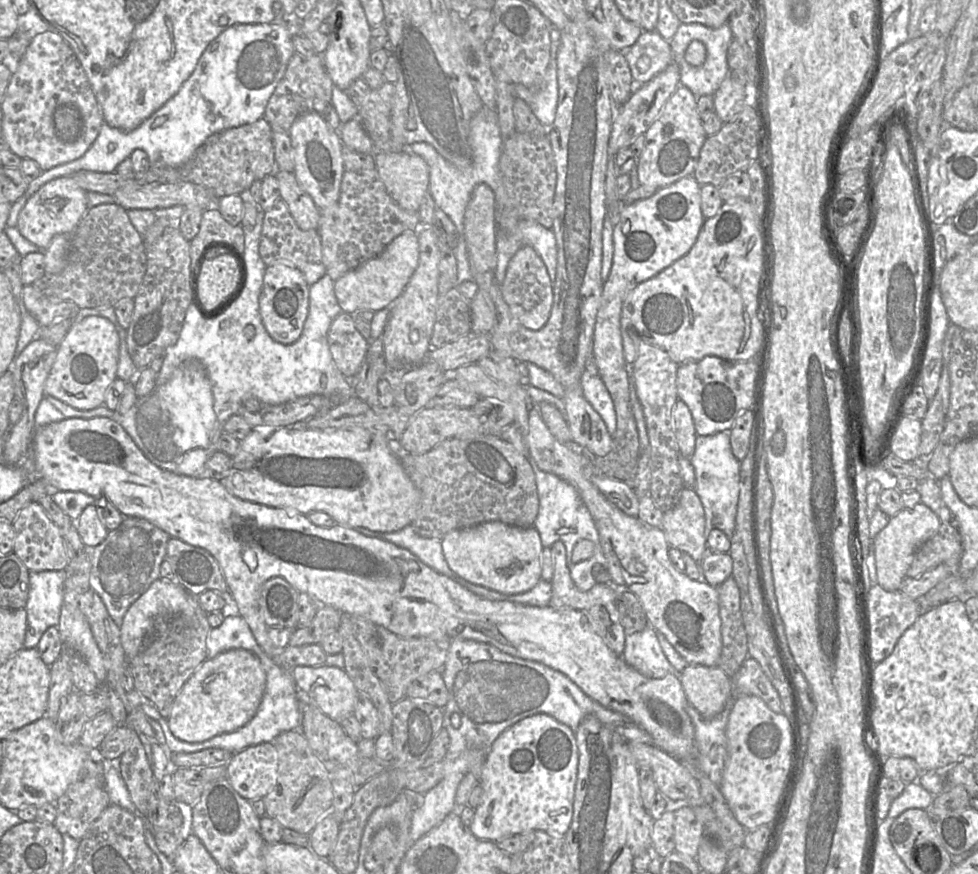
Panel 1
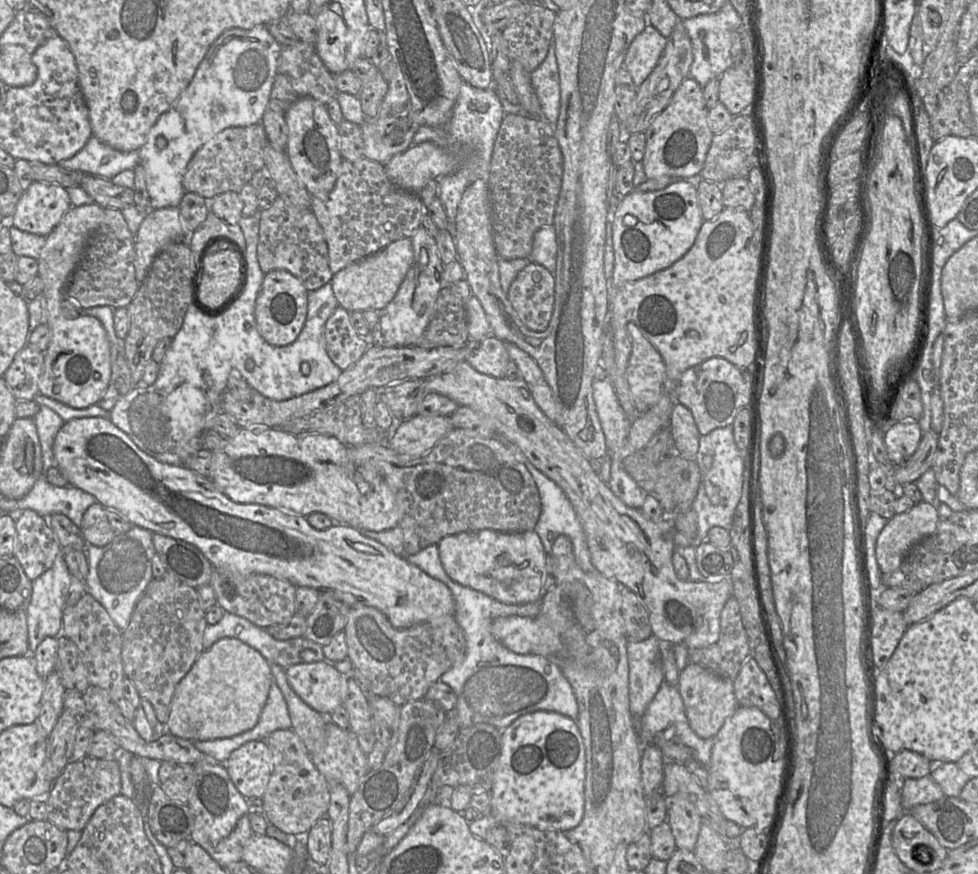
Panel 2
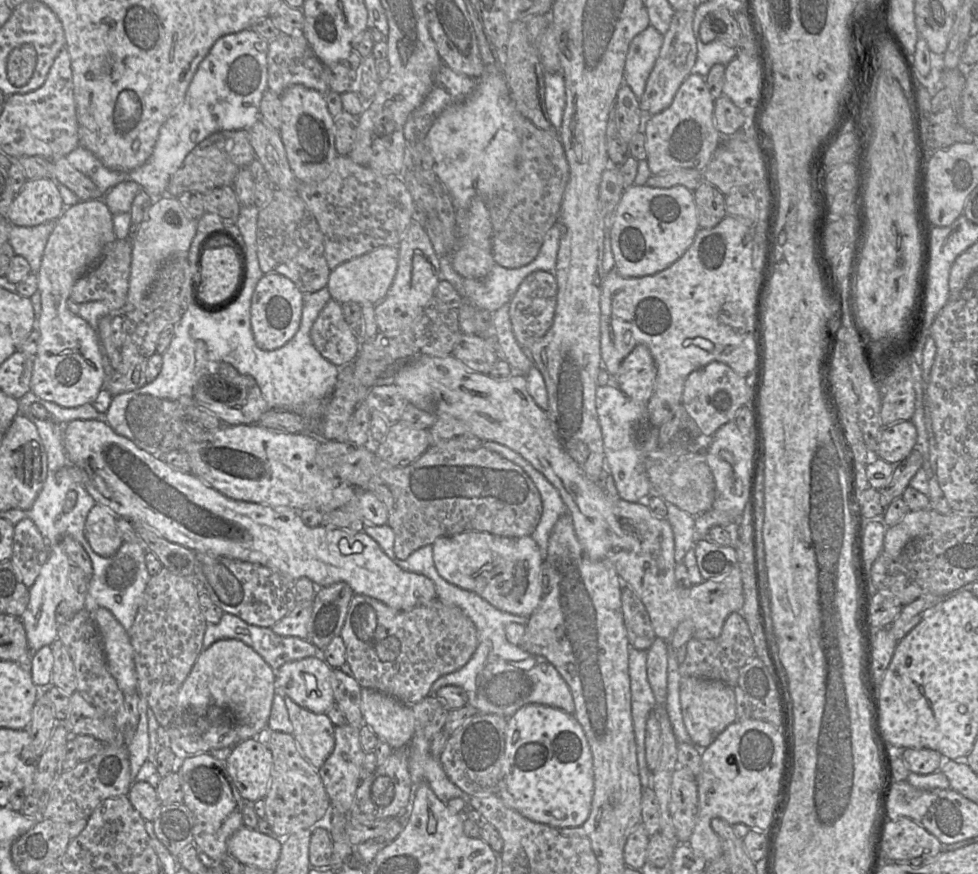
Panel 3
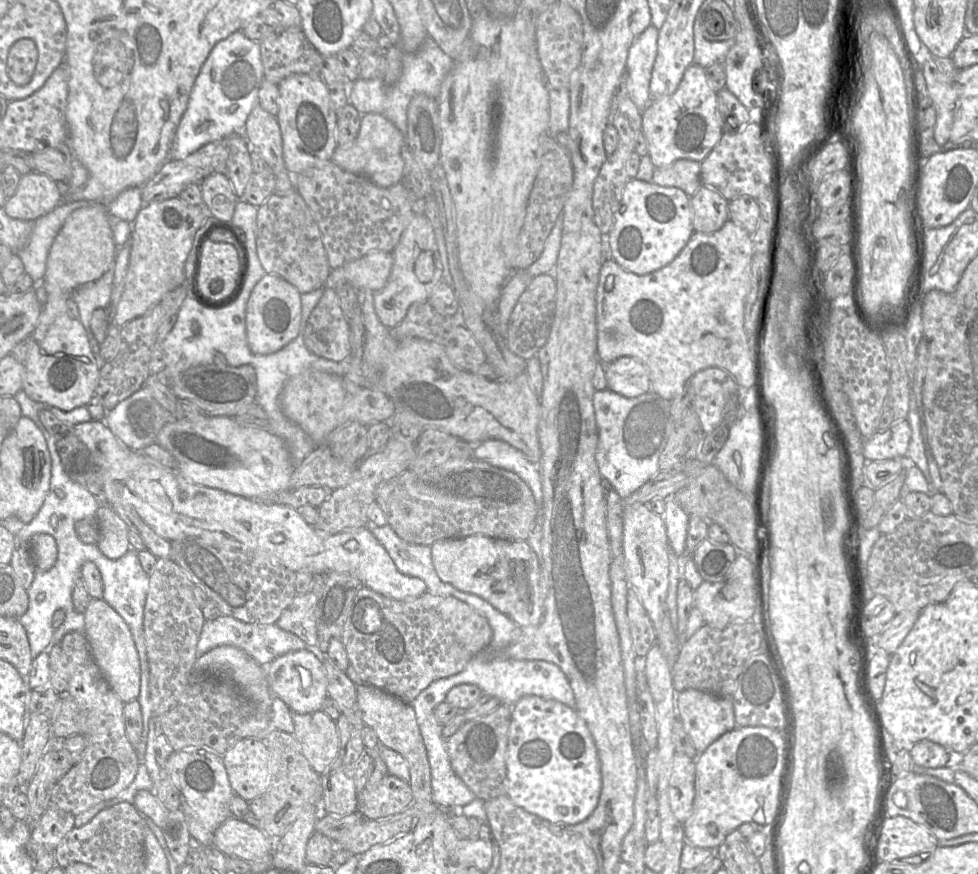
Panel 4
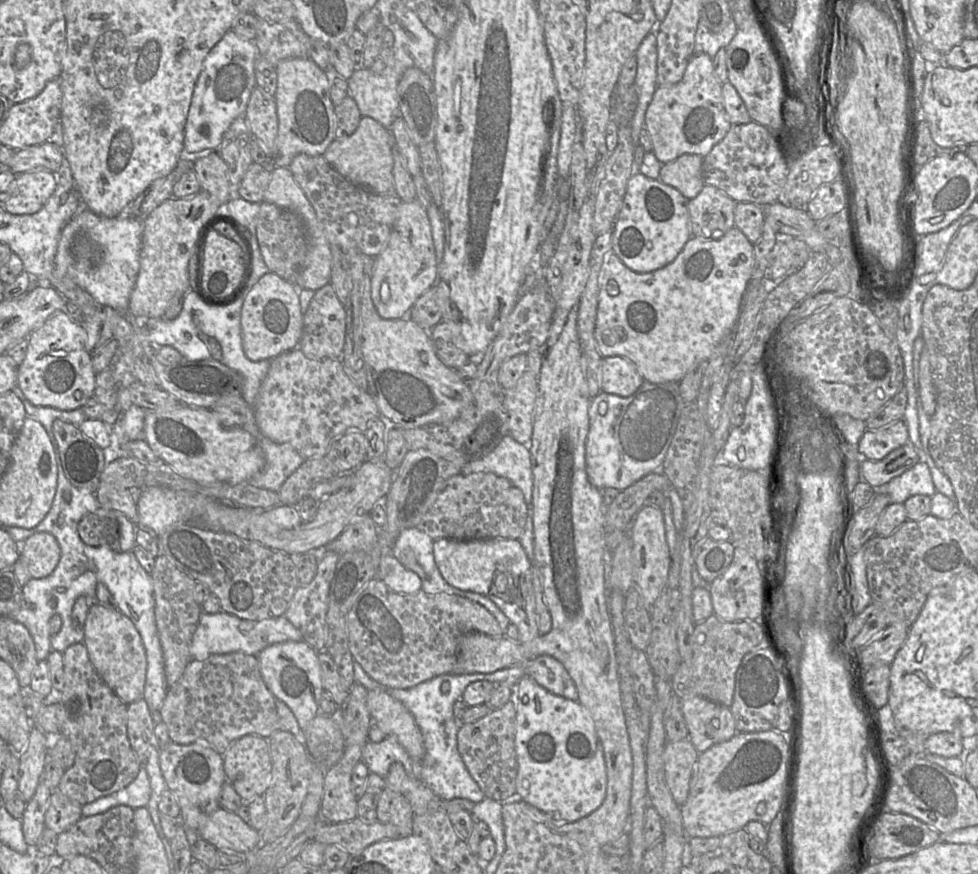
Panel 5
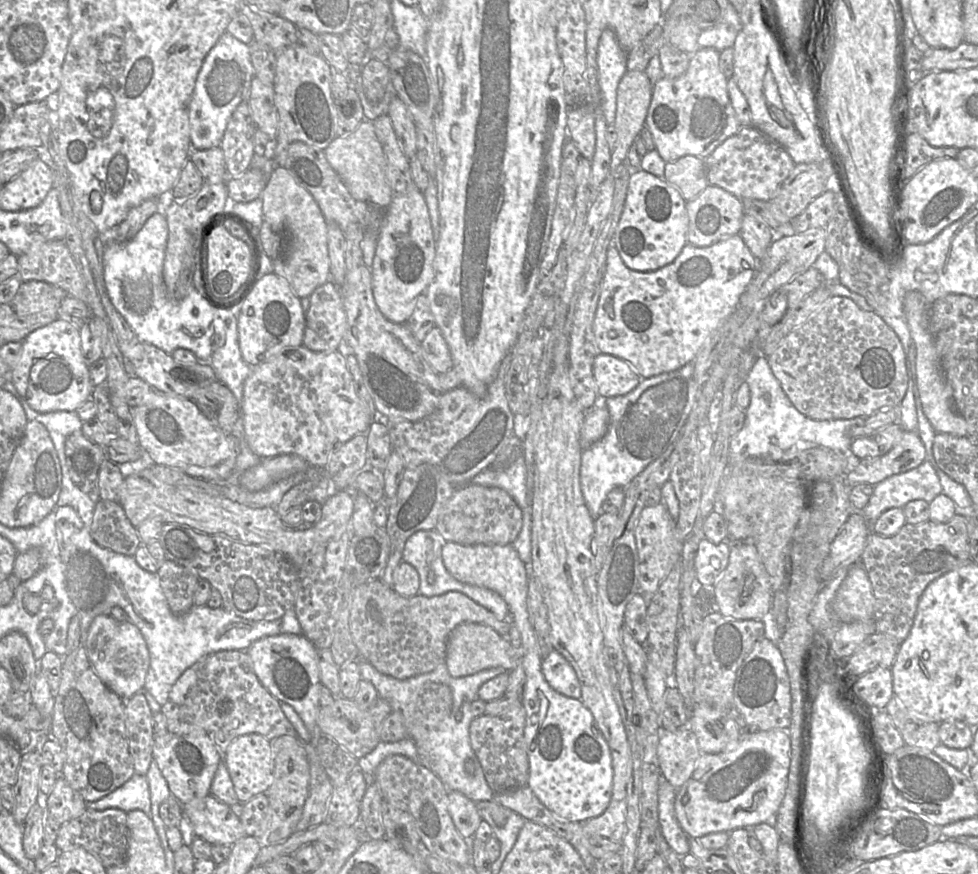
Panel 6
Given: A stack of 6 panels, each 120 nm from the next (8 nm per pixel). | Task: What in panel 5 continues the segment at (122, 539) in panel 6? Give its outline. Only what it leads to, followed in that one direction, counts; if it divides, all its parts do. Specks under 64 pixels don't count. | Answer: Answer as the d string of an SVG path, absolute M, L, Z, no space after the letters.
M98 507L95 512L82 517L77 524L80 539L88 546L117 550L118 524L115 512Z

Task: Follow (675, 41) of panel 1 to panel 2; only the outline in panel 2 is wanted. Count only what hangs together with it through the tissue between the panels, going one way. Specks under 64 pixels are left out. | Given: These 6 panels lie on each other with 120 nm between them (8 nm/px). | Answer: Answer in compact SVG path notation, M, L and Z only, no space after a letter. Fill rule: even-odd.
M728 1L716 13L701 14L680 21L682 21L692 43L693 62L690 67L689 77L694 78L704 87L712 78L720 78L724 71L733 66L733 57L730 52L732 33L742 26L743 20ZM704 46L708 48L707 57L704 57L702 51Z

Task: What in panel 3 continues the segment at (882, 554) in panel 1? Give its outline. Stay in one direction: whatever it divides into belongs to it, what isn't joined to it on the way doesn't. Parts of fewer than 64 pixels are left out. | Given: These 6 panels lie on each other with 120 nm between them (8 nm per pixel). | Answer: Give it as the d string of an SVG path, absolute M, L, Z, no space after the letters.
M929 510L908 511L897 524L887 527L882 553L895 558L909 541L922 535L930 523Z

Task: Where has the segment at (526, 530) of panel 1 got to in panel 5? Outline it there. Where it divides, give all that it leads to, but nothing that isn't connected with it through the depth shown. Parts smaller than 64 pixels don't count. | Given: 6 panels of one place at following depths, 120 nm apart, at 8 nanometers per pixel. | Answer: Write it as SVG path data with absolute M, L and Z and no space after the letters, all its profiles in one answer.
M441 538L434 540L433 554L444 580L454 588L490 599L518 628L519 642L530 642L540 635L533 591L534 564L518 539L457 541Z

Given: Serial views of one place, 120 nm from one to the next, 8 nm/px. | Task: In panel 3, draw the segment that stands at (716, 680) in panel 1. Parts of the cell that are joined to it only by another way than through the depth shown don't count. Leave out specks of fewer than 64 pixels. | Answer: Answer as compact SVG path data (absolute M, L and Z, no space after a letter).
M682 677L679 697L684 726L692 743L700 749L708 747L738 719L733 687L721 681Z

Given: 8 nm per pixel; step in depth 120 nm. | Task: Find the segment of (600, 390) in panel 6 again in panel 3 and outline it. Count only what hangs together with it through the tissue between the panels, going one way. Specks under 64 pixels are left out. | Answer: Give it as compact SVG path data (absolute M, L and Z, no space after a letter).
M637 345L621 362L614 383L628 398L647 403L656 383L657 367L645 345Z

